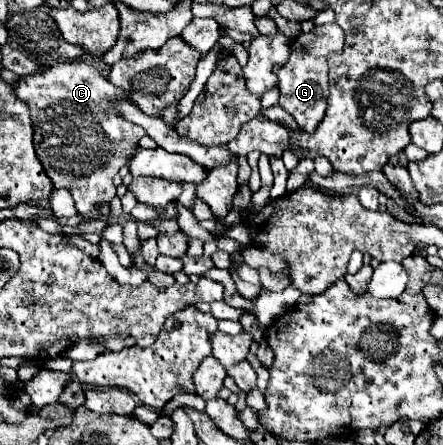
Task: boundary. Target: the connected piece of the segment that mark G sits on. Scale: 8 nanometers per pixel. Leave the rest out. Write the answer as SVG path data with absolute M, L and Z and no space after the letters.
M333 24L315 26L311 32L301 32L291 42L291 56L285 62L285 66L277 68L279 78L279 90L281 98L279 104L297 120L297 124L305 132L313 132L317 128L319 116L325 116L327 112L327 100L329 100L329 78L327 78L327 58L329 54L339 54L345 44L343 30Z

